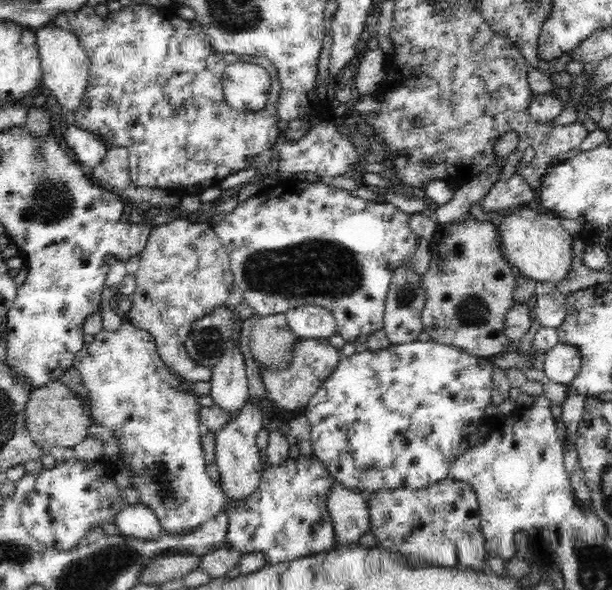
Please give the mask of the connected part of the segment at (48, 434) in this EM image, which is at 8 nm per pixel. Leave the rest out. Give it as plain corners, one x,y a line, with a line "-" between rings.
59,380
32,390
25,406
25,417
32,440
42,449
48,450
57,446
74,447
80,444
90,435
88,428
92,426
92,420
84,412
80,398

